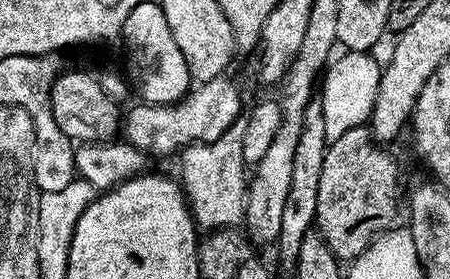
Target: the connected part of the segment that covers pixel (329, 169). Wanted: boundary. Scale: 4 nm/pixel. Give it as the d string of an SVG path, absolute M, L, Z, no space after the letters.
M369 125L352 128L348 132L344 132L344 136L340 136L335 142L331 142L327 145L324 164L320 168L320 192L316 196L316 229L318 233L324 236L328 248L332 248L332 252L339 260L353 260L359 258L385 230L389 230L395 225L394 217L398 214L398 162L386 150L389 149L387 149L385 145L379 143L378 139L371 133Z

